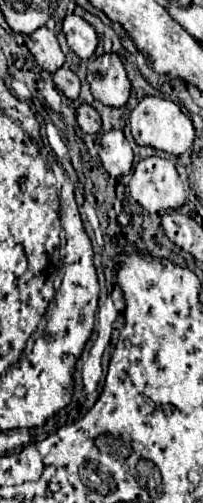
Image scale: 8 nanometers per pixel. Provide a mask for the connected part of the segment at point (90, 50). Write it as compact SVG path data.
M67 16L63 20L63 32L67 36L69 48L79 58L91 58L97 48L97 32L81 16Z

